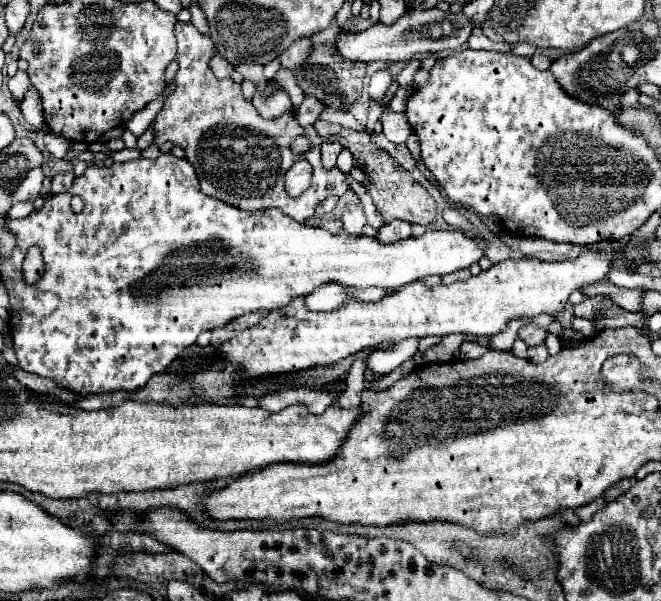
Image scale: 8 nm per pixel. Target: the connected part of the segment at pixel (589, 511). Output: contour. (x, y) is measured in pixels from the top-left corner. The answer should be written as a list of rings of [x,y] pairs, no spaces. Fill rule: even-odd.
[[[595,499],[595,501],[591,501],[589,505],[583,505],[581,509],[577,509],[575,513],[577,513],[577,517],[581,519],[581,521],[589,521],[599,509],[603,509],[603,505],[605,505],[605,499]]]

